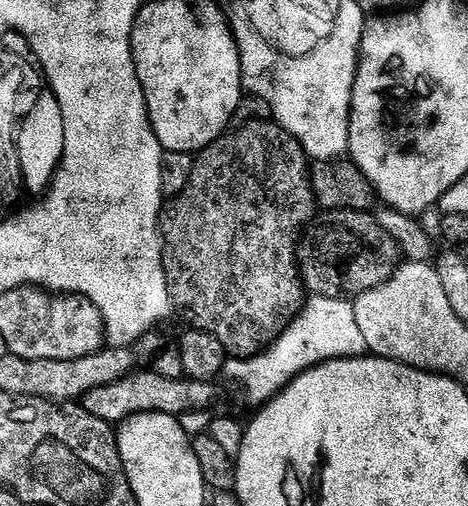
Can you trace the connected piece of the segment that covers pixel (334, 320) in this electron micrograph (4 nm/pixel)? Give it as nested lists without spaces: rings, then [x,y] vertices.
[[[312,295],[282,334],[265,351],[247,360],[228,359],[224,373],[243,384],[248,396],[262,406],[272,400],[301,373],[325,361],[345,360],[362,356],[367,343],[356,320],[354,303],[347,298]]]

